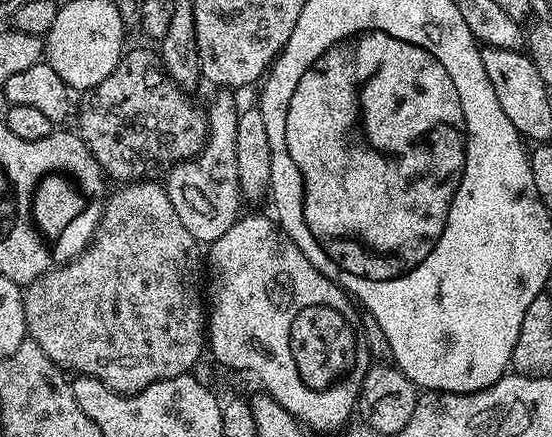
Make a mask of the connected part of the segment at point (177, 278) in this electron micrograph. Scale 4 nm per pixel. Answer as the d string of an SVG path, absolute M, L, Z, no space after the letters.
M143 180L117 189L107 197L94 237L82 253L29 283L22 303L29 341L40 344L63 371L75 370L75 375L100 380L119 396L133 396L153 382L189 374L199 365L208 338L204 254L192 232L180 224L161 181Z

